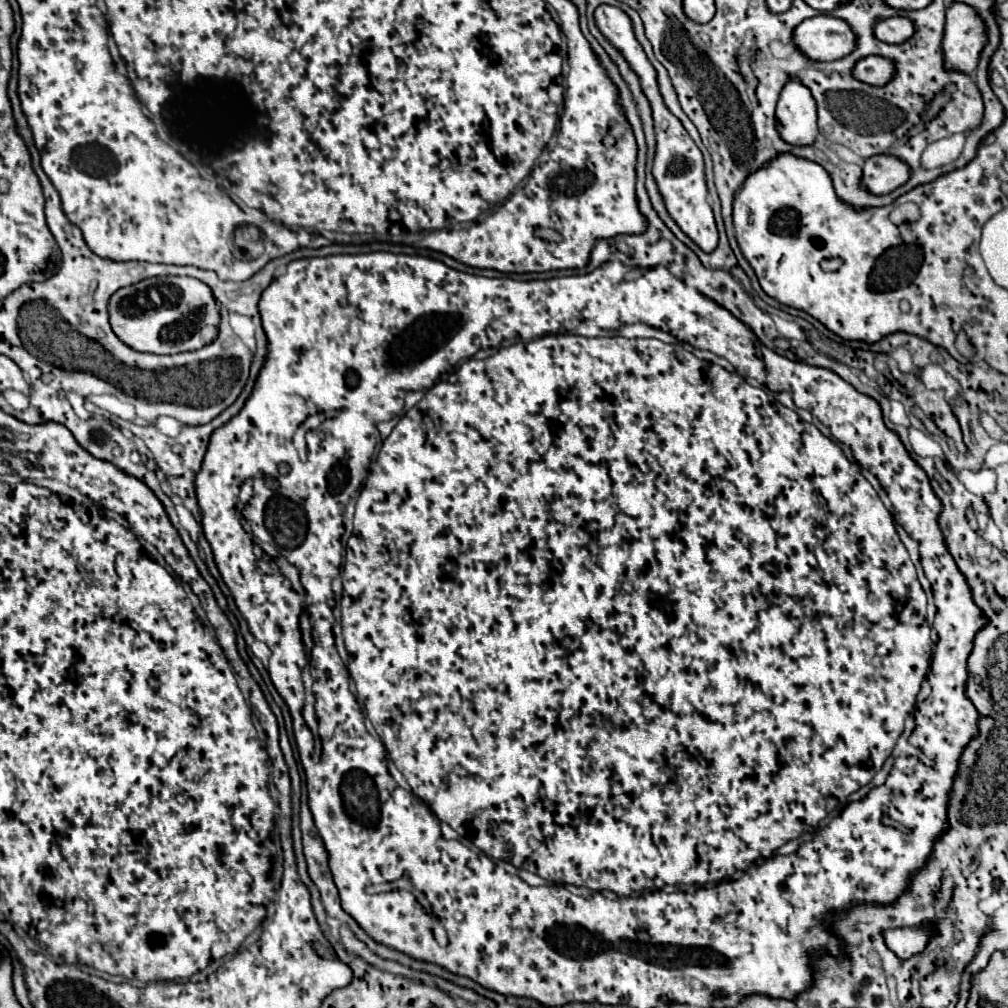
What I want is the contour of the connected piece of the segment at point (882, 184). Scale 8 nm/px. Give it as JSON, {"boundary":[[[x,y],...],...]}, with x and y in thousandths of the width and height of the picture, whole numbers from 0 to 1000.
{"boundary":[[[867,154],[859,158],[855,184],[865,193],[879,193],[901,180],[901,164],[885,154]]]}

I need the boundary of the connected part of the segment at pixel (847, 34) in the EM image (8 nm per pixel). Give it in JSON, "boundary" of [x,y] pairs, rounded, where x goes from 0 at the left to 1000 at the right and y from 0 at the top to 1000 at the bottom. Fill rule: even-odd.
{"boundary":[[[815,13],[788,27],[786,45],[806,61],[827,61],[849,47],[849,37],[835,19]]]}

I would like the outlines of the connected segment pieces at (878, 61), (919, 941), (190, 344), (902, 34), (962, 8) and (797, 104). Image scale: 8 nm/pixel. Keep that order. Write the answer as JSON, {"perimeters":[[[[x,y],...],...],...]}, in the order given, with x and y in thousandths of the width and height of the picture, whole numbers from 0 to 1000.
{"perimeters":[[[[871,55],[857,57],[847,64],[845,76],[861,84],[877,84],[881,78],[885,78],[885,63]]],[[[917,918],[917,920],[897,920],[897,922],[879,922],[875,924],[877,928],[877,936],[883,943],[887,943],[893,951],[901,951],[905,947],[909,947],[909,943],[917,941],[917,936],[921,936],[921,932],[925,930],[925,920]]],[[[149,275],[117,287],[107,301],[111,328],[135,348],[173,352],[194,348],[216,330],[218,311],[208,285],[192,275]]],[[[897,17],[875,19],[867,27],[867,37],[877,43],[895,43],[901,39],[901,35],[905,35],[905,23],[901,23]]],[[[944,3],[938,13],[938,31],[935,37],[937,66],[964,74],[976,43],[976,23],[968,11],[956,3]]],[[[784,80],[772,98],[770,128],[784,144],[806,144],[812,134],[810,102],[804,90],[790,80]]]]}

